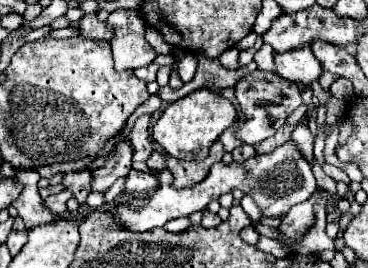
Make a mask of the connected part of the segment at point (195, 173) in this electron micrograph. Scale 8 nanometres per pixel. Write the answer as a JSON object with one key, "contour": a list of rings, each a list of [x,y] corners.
{"contour":[[[217,140],[217,144],[213,144],[213,148],[209,150],[209,156],[201,162],[181,162],[173,156],[167,156],[167,170],[173,174],[173,188],[181,190],[181,188],[189,188],[193,184],[199,184],[201,180],[205,180],[205,176],[209,174],[209,168],[219,162],[225,154],[223,144]]]}

